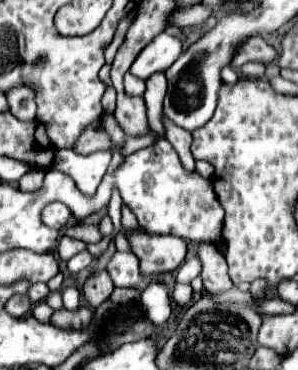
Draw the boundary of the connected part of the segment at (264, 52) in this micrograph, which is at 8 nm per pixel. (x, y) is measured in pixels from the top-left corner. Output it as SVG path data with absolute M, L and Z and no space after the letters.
M252 36L252 40L244 40L244 44L240 48L236 48L236 56L232 56L232 68L240 68L246 62L264 62L270 64L276 58L276 50L272 46L268 46L262 36Z

